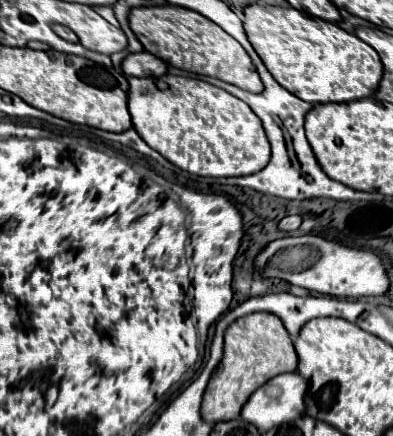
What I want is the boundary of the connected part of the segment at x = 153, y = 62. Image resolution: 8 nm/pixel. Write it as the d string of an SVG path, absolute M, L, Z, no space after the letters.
M138 52L138 54L128 54L124 58L122 70L126 76L160 78L166 74L166 62L150 52Z

